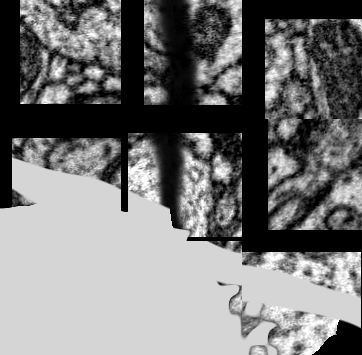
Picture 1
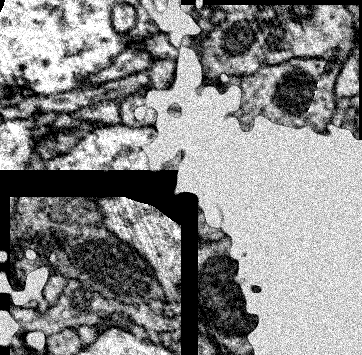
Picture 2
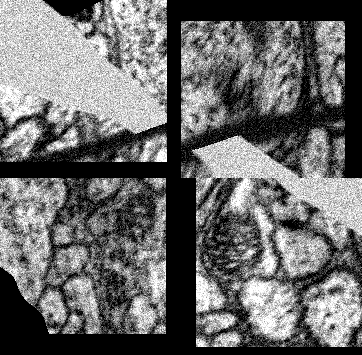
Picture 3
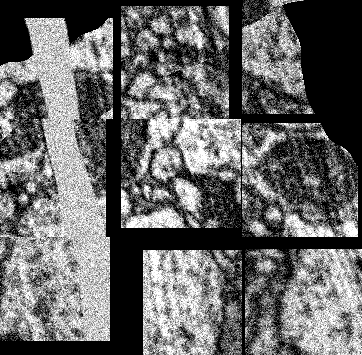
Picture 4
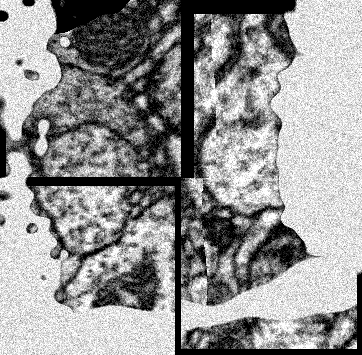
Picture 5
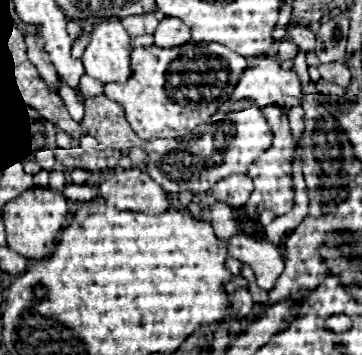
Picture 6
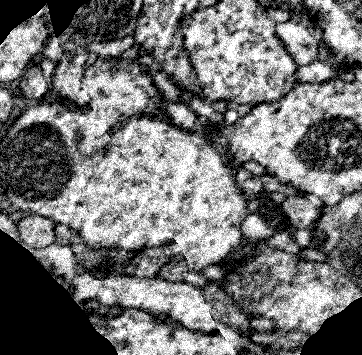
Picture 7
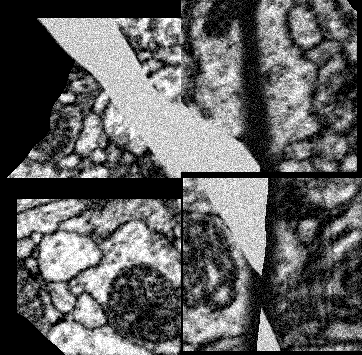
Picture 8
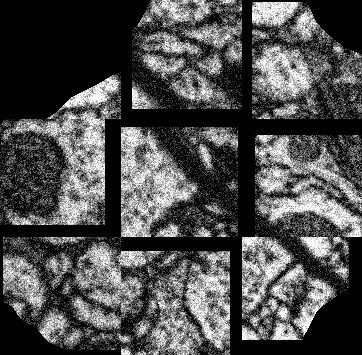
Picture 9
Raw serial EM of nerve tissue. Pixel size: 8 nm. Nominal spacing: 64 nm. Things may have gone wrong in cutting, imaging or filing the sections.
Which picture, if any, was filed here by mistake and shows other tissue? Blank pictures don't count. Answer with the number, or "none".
3

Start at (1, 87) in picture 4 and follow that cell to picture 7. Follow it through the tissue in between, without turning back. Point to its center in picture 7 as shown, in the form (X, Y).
(302, 46)

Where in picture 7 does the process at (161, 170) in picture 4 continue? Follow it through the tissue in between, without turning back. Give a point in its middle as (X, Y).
(297, 212)

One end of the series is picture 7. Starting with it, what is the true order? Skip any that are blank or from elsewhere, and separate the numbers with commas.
7, 5, 9, 2, 1, 6, 8, 4

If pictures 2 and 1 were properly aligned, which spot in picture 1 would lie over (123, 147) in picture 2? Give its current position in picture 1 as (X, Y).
(193, 216)

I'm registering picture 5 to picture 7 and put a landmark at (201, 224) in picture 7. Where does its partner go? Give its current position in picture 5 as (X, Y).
(259, 180)

